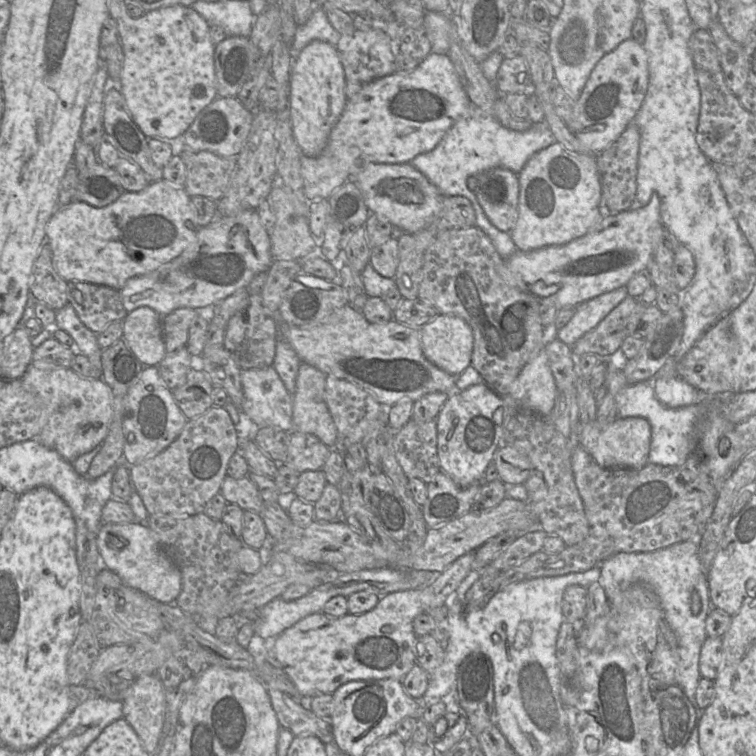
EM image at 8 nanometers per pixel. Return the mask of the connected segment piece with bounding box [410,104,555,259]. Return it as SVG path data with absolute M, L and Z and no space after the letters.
M469 104L466 114L452 125L437 146L429 152L417 155L410 164L421 172L444 197L467 198L475 211L475 226L489 237L499 255L507 259L518 251L510 232L500 231L489 222L476 196L468 189L467 179L494 167L505 168L519 174L531 156L554 142L555 138L544 122L532 124L523 132L513 131L503 127L494 116Z

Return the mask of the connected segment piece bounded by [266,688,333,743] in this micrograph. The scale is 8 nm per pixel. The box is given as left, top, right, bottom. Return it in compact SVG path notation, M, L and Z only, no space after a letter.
M266 689L282 728L289 730L294 736L314 735L323 743L333 741L328 719L318 717L310 708L302 707L298 701L278 689Z

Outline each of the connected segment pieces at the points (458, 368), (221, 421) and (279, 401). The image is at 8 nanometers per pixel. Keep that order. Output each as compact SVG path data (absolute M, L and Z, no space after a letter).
M438 314L420 328L420 335L425 357L443 371L458 376L471 365L474 336L462 318Z
M212 406L202 415L188 420L180 435L165 450L129 467L132 489L140 495L149 516L203 513L209 500L220 492L229 461L235 452L240 452L239 438L231 416L224 407Z
M273 365L263 369L241 371L243 387L242 410L259 427L276 427L286 432L294 430L293 400Z

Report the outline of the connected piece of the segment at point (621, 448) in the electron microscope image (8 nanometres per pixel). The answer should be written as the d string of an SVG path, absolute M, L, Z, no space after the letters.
M616 417L611 422L594 420L580 424L580 445L602 468L640 469L648 463L651 425L642 417Z

